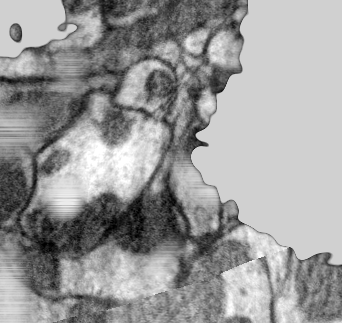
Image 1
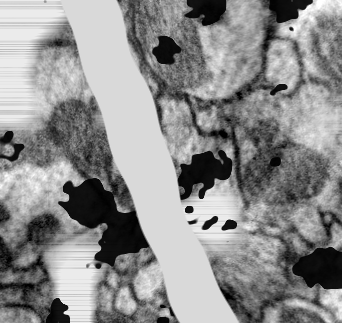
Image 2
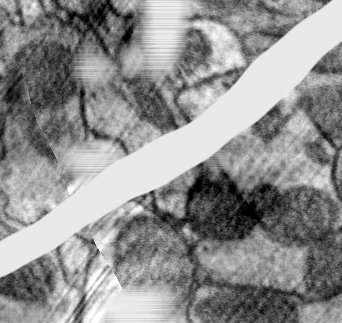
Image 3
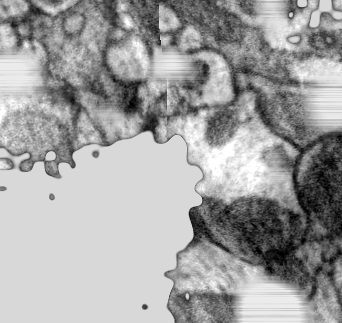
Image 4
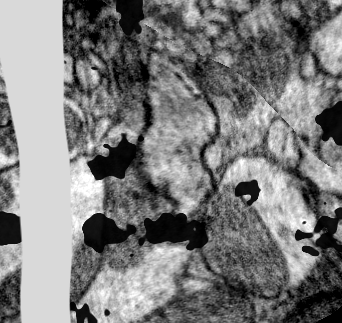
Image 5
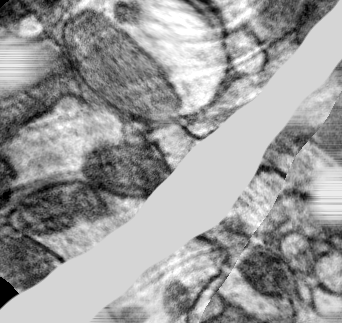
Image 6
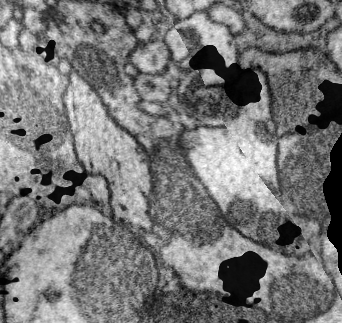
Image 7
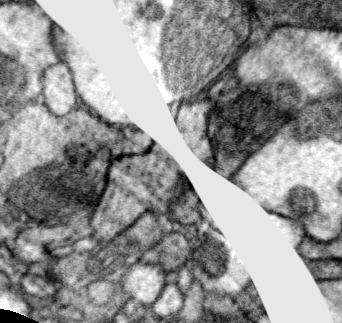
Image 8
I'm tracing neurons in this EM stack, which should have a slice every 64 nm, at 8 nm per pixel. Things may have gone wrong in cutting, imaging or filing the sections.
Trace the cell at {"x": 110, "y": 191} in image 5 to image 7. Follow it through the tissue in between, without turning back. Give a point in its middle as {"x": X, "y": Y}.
{"x": 209, "y": 256}

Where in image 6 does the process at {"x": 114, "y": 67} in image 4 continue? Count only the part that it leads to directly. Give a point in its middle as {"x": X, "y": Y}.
{"x": 333, "y": 270}

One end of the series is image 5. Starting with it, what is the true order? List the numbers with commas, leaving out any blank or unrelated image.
5, 7, 6, 8, 2, 3, 1, 4

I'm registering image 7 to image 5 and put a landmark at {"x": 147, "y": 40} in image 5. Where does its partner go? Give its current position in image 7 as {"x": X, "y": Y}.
{"x": 68, "y": 58}

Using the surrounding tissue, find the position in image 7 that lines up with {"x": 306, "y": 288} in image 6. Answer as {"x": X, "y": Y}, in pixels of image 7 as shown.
{"x": 182, "y": 65}

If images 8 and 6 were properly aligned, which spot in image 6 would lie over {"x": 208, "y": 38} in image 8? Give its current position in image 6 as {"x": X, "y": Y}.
{"x": 111, "y": 68}

